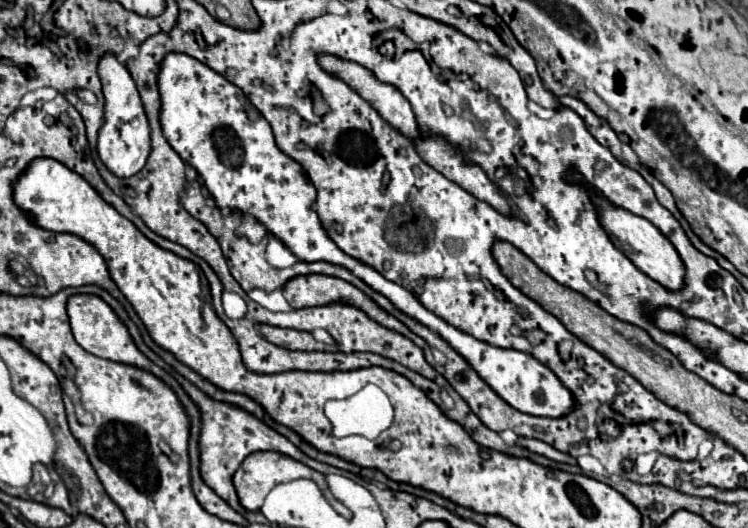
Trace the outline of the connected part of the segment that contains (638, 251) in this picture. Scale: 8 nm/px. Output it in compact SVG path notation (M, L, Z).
M596 198L598 210L600 210L600 222L604 226L604 230L610 234L612 242L644 272L648 274L652 280L656 280L658 284L662 284L666 290L670 292L678 292L682 288L686 288L684 276L686 276L686 266L682 262L682 258L678 256L676 248L670 244L670 240L658 232L658 228L654 224L650 224L646 218L640 218L628 210L622 208L612 208L612 204L608 204L604 198Z

